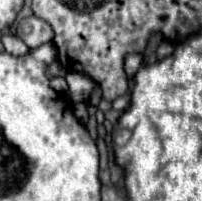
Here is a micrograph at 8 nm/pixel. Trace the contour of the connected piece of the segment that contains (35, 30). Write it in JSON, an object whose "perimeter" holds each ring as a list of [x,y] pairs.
{"perimeter":[[[29,16],[29,18],[19,20],[19,24],[17,24],[17,36],[29,48],[37,48],[37,46],[53,40],[53,28],[45,20],[41,20],[37,16]]]}

